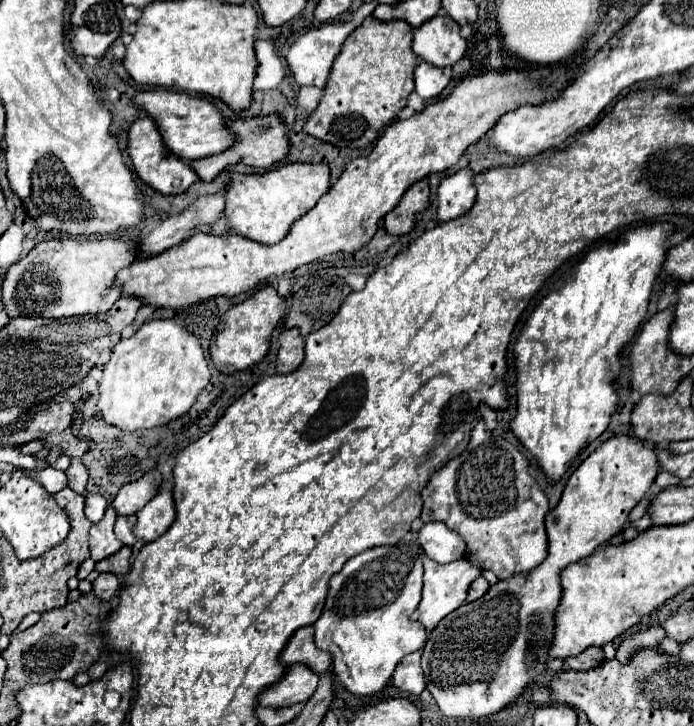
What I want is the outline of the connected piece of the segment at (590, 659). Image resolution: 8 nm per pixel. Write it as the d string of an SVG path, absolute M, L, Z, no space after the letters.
M590 646L588 650L584 650L582 654L578 654L578 656L570 656L570 658L566 658L564 660L566 662L566 666L570 668L570 670L590 670L590 668L594 668L594 666L600 666L602 662L604 662L604 652L602 652L602 648L598 648L598 646Z

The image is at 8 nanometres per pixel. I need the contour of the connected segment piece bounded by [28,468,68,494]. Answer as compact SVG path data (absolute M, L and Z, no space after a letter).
M46 468L46 470L30 470L28 474L32 474L34 478L40 478L40 484L44 484L44 488L50 494L56 494L60 490L64 490L68 486L68 478L62 470L54 470L54 468Z

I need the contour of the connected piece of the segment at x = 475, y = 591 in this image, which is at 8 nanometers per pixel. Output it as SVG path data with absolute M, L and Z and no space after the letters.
M478 576L472 584L470 584L470 590L468 590L468 598L466 598L466 602L474 602L474 600L478 600L480 596L484 596L486 594L486 590L488 590L488 582L484 580L484 576Z

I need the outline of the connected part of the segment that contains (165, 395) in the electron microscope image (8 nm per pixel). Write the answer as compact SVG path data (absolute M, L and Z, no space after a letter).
M150 320L132 338L120 340L114 346L112 358L104 366L104 376L100 380L98 410L106 422L130 432L162 426L186 414L190 406L196 402L198 392L208 384L208 380L210 380L210 368L204 358L200 340L172 320Z

